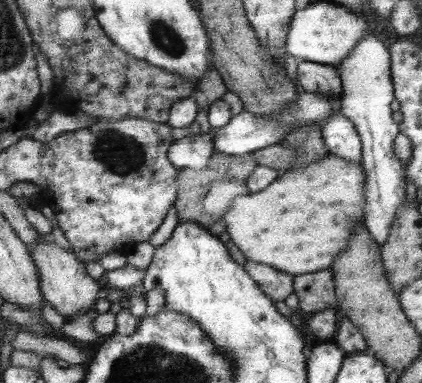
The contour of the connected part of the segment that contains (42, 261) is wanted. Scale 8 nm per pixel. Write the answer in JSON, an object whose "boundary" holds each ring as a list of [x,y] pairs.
{"boundary":[[[52,239],[26,246],[39,271],[39,287],[43,299],[64,319],[70,322],[92,310],[99,297],[100,286],[87,273],[86,264],[72,253],[56,246]]]}

